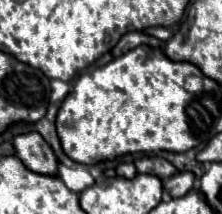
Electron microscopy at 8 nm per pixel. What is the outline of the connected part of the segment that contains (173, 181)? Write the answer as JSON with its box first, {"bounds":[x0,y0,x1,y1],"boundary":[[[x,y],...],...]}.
{"bounds":[164,172,194,198],"boundary":[[[178,172],[176,176],[164,180],[164,190],[172,196],[172,198],[180,198],[184,194],[188,194],[194,186],[194,174],[192,172]]]}

